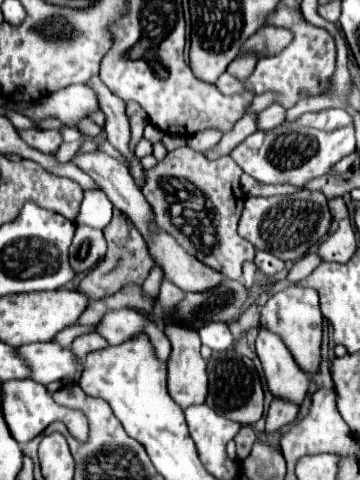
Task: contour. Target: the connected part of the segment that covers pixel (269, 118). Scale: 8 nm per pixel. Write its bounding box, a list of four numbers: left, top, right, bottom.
[258,104,286,130]

